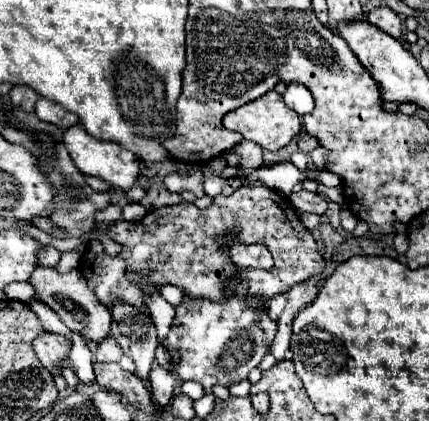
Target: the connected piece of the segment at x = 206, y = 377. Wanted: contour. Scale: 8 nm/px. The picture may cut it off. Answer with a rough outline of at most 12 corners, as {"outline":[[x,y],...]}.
{"outline":[[184,296],[164,346],[210,394],[246,380],[276,334],[264,308]]}

